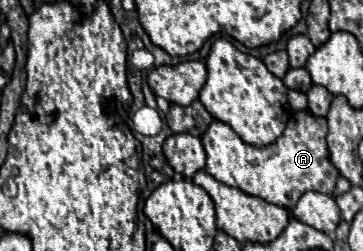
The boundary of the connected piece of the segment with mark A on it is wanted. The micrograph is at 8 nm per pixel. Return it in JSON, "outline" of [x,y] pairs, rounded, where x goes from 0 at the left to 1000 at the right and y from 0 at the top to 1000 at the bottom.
{"outline":[[[846,438],[807,454],[791,486],[780,542],[730,590],[675,574],[625,494],[587,478],[576,518],[554,550],[570,614],[565,685],[576,685],[609,733],[658,749],[686,781],[708,781],[741,813],[763,813],[802,837],[829,789],[824,773],[840,773],[851,757],[912,773],[923,749],[934,685],[906,637],[895,542],[901,478],[873,470]]]}

